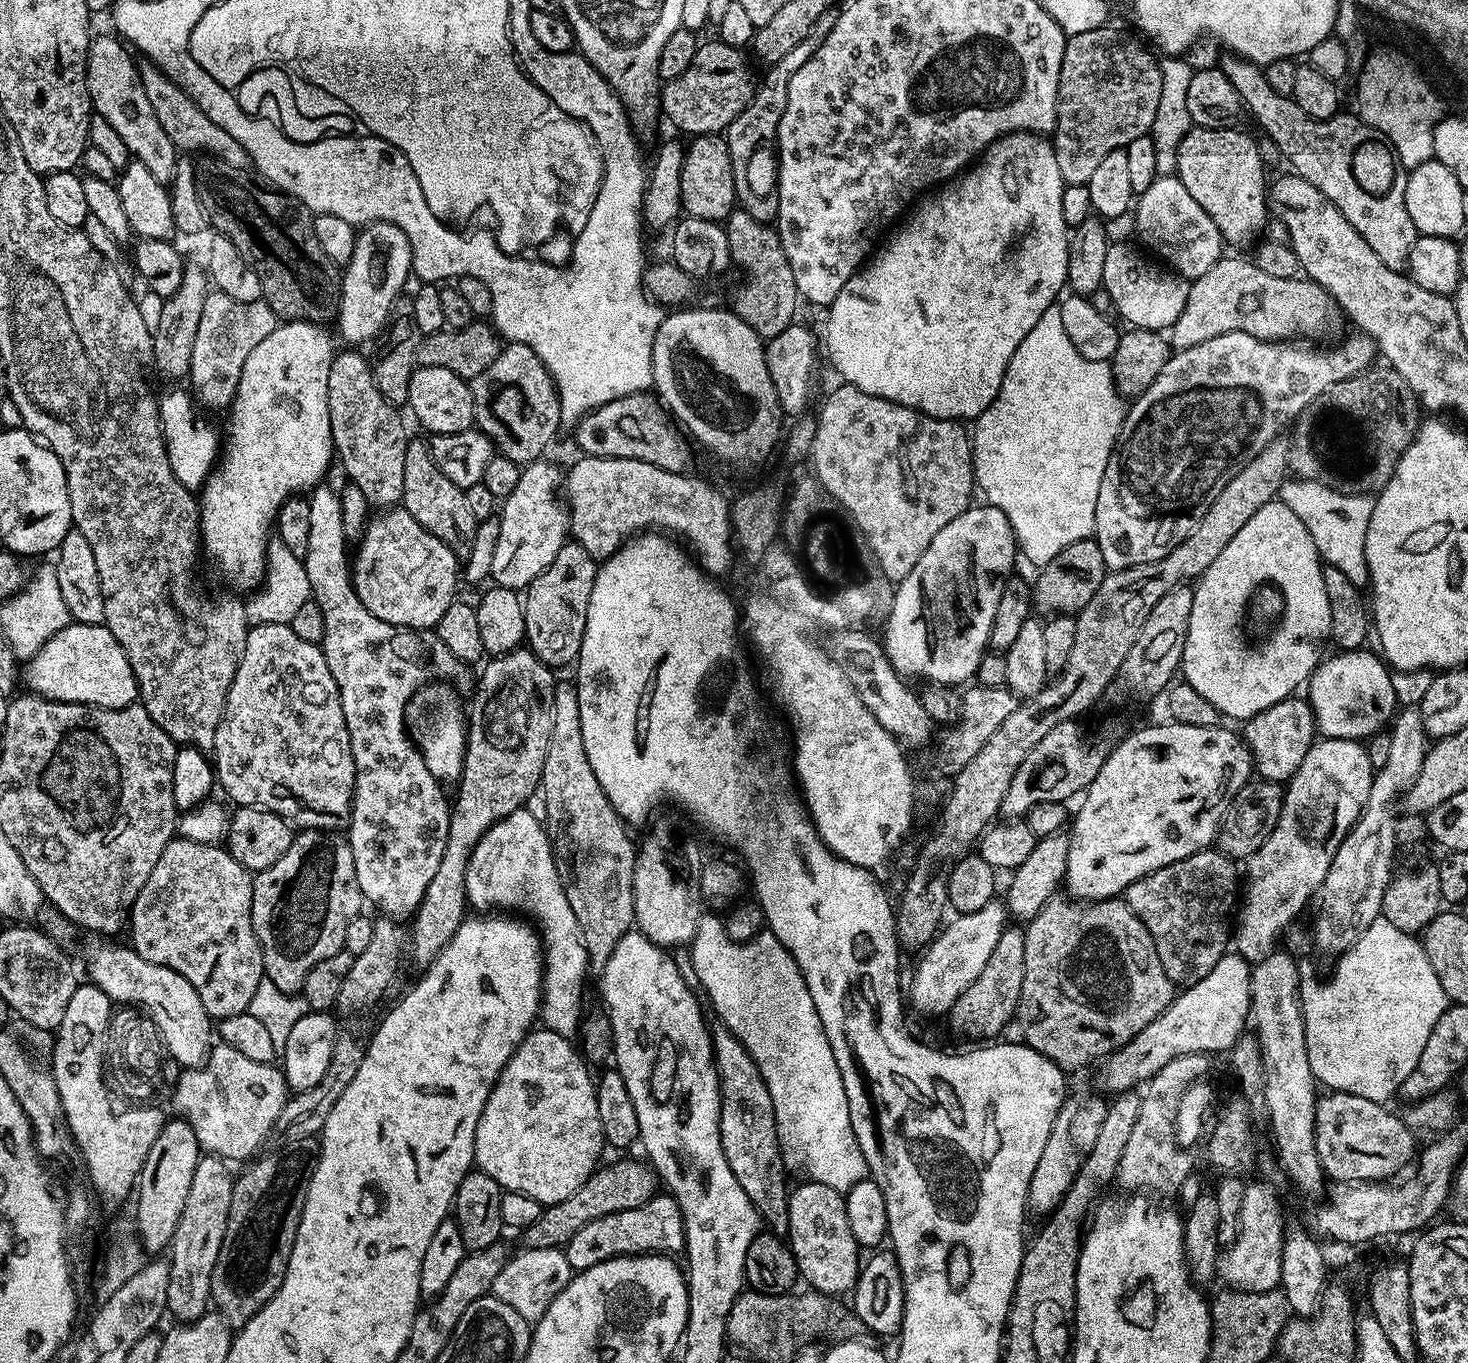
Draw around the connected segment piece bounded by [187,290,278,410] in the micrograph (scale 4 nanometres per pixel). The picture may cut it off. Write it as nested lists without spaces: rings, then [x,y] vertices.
[[[209,291],[206,306],[202,306],[202,319],[198,321],[198,335],[194,337],[194,354],[190,354],[187,374],[187,379],[192,380],[191,395],[201,409],[224,410],[231,405],[246,358],[250,358],[254,346],[276,327],[278,318],[262,298],[254,302],[237,302],[230,294]]]

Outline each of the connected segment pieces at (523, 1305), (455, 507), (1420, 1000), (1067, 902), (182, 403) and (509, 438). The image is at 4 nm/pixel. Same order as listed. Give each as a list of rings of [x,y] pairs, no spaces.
[[[524,1248],[520,1253],[509,1255],[506,1266],[502,1266],[498,1278],[494,1278],[491,1295],[506,1306],[514,1306],[522,1318],[535,1322],[546,1314],[550,1302],[572,1281],[574,1269],[566,1258],[563,1248]]]
[[[416,438],[409,439],[406,450],[406,470],[404,471],[404,498],[402,506],[430,534],[434,534],[451,551],[467,553],[474,541],[476,525],[470,505],[466,503],[464,489],[454,486],[432,457],[431,447]]]
[[[1383,918],[1375,920],[1335,964],[1332,977],[1324,981],[1316,977],[1310,965],[1305,962],[1299,965],[1300,1009],[1306,1028],[1310,1070],[1325,1089],[1358,1094],[1358,1098],[1370,1098],[1370,1102],[1387,1105],[1388,1099],[1399,1093],[1402,1082],[1416,1070],[1418,1058],[1422,1058],[1422,1049],[1430,1038],[1430,1030],[1434,1030],[1434,1022],[1438,1022],[1448,1009],[1449,998],[1421,941],[1413,933],[1390,926],[1390,922]]]
[[[1057,894],[1052,897],[1033,920],[1027,921],[1024,928],[1024,937],[1026,938],[1026,975],[1022,977],[1022,988],[1020,1004],[1017,1006],[1015,1019],[1020,1022],[1020,1032],[1023,1043],[1029,1048],[1038,1050],[1046,1058],[1053,1060],[1055,1064],[1059,1060],[1084,1060],[1088,1065],[1107,1057],[1109,1054],[1121,1048],[1130,1038],[1137,1036],[1154,1018],[1158,1018],[1172,1004],[1174,999],[1174,986],[1170,978],[1166,978],[1166,970],[1162,970],[1162,958],[1158,958],[1158,950],[1154,946],[1154,938],[1150,930],[1130,910],[1127,899],[1113,898],[1111,900],[1077,900],[1069,898],[1064,894]]]
[[[176,388],[173,392],[159,397],[160,425],[164,431],[164,445],[168,451],[170,466],[174,470],[178,482],[182,482],[182,486],[187,488],[200,490],[203,489],[209,473],[216,467],[222,440],[219,435],[216,437],[215,430],[206,421],[196,417],[197,405],[185,389],[184,392],[182,389]]]
[[[505,343],[500,349],[498,358],[486,366],[480,374],[470,381],[472,397],[474,398],[474,424],[479,431],[491,438],[495,451],[499,455],[518,462],[521,466],[533,464],[535,460],[545,455],[544,451],[552,444],[556,431],[562,428],[560,423],[560,399],[556,393],[556,384],[546,370],[546,366],[525,344]]]

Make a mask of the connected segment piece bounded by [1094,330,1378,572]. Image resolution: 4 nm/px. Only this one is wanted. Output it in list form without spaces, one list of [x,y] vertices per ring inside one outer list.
[[[1356,330],[1353,333],[1353,336],[1346,337],[1341,344],[1336,344],[1333,348],[1320,349],[1307,348],[1304,345],[1307,343],[1304,342],[1263,340],[1254,338],[1245,332],[1231,332],[1222,334],[1218,338],[1210,338],[1206,342],[1198,342],[1198,346],[1173,351],[1169,355],[1166,366],[1162,366],[1158,378],[1154,378],[1152,385],[1131,401],[1124,417],[1120,438],[1116,442],[1110,462],[1106,466],[1106,474],[1102,474],[1102,486],[1098,486],[1098,506],[1094,510],[1094,522],[1096,523],[1094,539],[1098,542],[1098,550],[1102,550],[1105,569],[1117,572],[1130,566],[1154,562],[1158,558],[1166,558],[1166,554],[1170,554],[1170,550],[1174,546],[1178,546],[1178,542],[1182,542],[1182,538],[1186,538],[1186,534],[1190,534],[1190,530],[1194,530],[1194,526],[1202,518],[1202,514],[1206,514],[1206,510],[1210,510],[1210,502],[1214,502],[1214,498],[1218,498],[1218,494],[1222,494],[1222,486],[1226,486],[1226,482],[1230,482],[1230,478],[1234,478],[1234,474],[1238,474],[1238,470],[1242,470],[1242,466],[1246,466],[1246,462],[1250,462],[1255,456],[1262,454],[1262,450],[1266,450],[1268,443],[1285,431],[1284,423],[1287,420],[1295,421],[1308,405],[1313,404],[1323,392],[1330,390],[1330,386],[1334,386],[1346,378],[1354,378],[1360,372],[1367,372],[1369,368],[1373,367],[1375,360],[1372,359],[1377,359],[1378,356],[1376,343],[1364,332]]]

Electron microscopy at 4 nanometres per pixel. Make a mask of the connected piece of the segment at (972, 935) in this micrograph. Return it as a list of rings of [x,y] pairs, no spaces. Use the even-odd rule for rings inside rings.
[[[989,899],[984,906],[976,908],[973,912],[961,911],[957,920],[949,919],[936,933],[935,940],[923,949],[919,957],[920,965],[916,968],[916,973],[912,976],[912,1004],[920,1012],[925,1012],[928,1016],[947,1014],[954,1006],[955,1000],[976,978],[982,974],[982,969],[990,959],[990,953],[994,950],[994,945],[998,943],[998,938],[1003,934],[1006,927],[1006,904],[1003,899]]]

